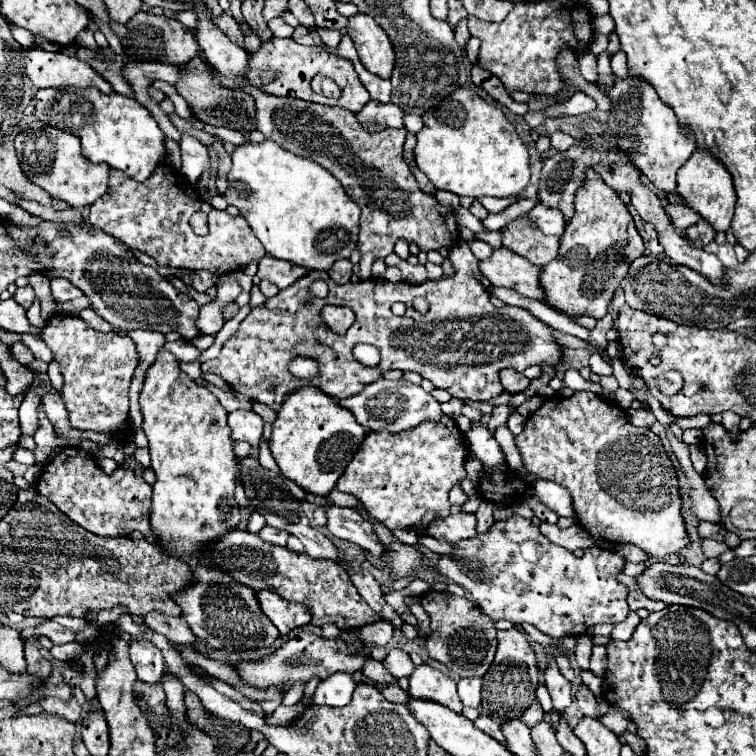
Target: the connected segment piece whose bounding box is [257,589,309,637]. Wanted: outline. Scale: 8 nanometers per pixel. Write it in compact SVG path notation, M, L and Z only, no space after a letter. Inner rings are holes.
M257 591L257 599L261 605L261 611L271 619L271 623L279 629L279 633L285 637L291 629L307 625L309 623L309 611L303 605L281 601L281 597L273 591Z

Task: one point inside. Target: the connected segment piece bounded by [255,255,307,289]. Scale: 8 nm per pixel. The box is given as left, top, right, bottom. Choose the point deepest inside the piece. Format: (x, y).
(282, 273)

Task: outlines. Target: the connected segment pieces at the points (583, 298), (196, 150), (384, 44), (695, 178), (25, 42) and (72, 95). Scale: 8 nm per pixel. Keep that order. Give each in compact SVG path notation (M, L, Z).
M585 169L585 181L575 193L575 215L565 227L559 255L543 267L541 287L545 289L545 303L571 317L605 317L615 289L629 273L631 261L643 253L645 245L627 205L601 181L595 169Z
M183 135L179 147L181 147L181 157L183 157L181 173L189 181L197 181L203 175L203 171L211 171L211 157L203 143L199 143L197 139L189 135Z
M357 13L349 17L347 35L353 39L363 65L371 73L389 79L395 65L395 49L377 21L373 21L373 17L369 17L367 13Z
M697 149L689 161L677 171L677 193L687 201L687 205L699 213L705 221L713 225L715 231L727 231L733 219L735 209L735 189L733 179L729 179L729 171L725 171L725 165L713 157L713 153L701 153Z
M11 25L11 31L13 31L13 37L15 41L23 47L23 49L31 49L31 47L37 47L35 43L35 35L25 31L25 29L17 29L17 25Z
M93 87L39 89L35 97L35 117L47 125L77 135L81 139L83 155L93 163L107 163L109 167L121 169L137 181L145 181L167 153L163 131L153 115L135 99L119 93L105 95Z

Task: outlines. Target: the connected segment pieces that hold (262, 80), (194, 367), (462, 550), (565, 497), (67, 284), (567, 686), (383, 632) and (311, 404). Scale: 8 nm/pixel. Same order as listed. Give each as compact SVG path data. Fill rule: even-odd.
M275 37L271 43L263 43L255 55L249 55L249 73L247 75L249 75L249 81L253 85L257 85L259 89L263 89L271 95L291 95L291 97L311 101L311 103L337 105L337 107L343 107L343 109L353 111L353 113L359 113L367 105L367 101L371 99L369 93L365 91L365 87L361 85L361 81L353 69L353 63L349 59L329 55L319 47L297 45L293 39L277 39ZM317 73L331 77L339 85L339 89L341 89L339 99L317 95L311 89L311 79Z
M179 361L179 365L181 365L181 369L191 377L191 379L199 379L199 377L203 377L203 371L199 369L201 367L201 363L199 361L189 361L189 363L183 363L183 361Z
M511 515L505 521L497 521L489 531L459 541L455 543L455 547L455 555L443 555L437 561L435 569L447 575L451 581L459 583L463 589L467 589L481 607L481 611L491 619L507 619L515 627L529 623L545 635L559 639L565 635L583 635L589 627L597 623L619 623L629 613L625 585L615 579L615 573L623 569L625 559L615 551L593 545L585 549L583 557L575 557L571 551L551 543L539 531L539 527L519 515Z
M535 479L533 489L537 493L537 497L549 507L553 509L557 515L561 517L575 517L573 513L573 505L571 505L571 495L565 487L553 483L553 481L545 481L545 479Z
M53 277L53 281L51 281L51 293L53 293L53 299L59 301L59 303L61 301L71 301L71 299L77 299L77 297L85 295L71 281L65 281L61 277Z
M551 661L545 669L545 685L549 689L549 695L553 699L553 709L565 711L573 703L573 693L571 693L571 683L561 675L557 669L555 661Z
M387 621L369 623L359 629L361 641L367 645L367 649L371 649L373 658L379 661L383 661L387 655L387 643L391 641L391 635L393 635L393 627Z
M309 385L297 389L283 401L273 423L269 449L285 477L305 491L323 497L335 487L345 465L349 465L351 457L355 457L365 433L367 429L361 429L353 413L343 409L335 397L329 397L327 393L321 393L321 389Z

